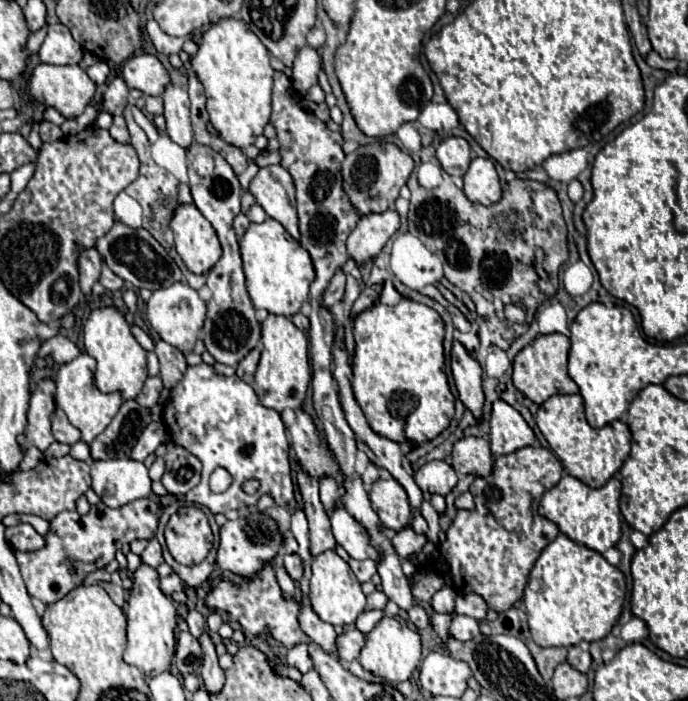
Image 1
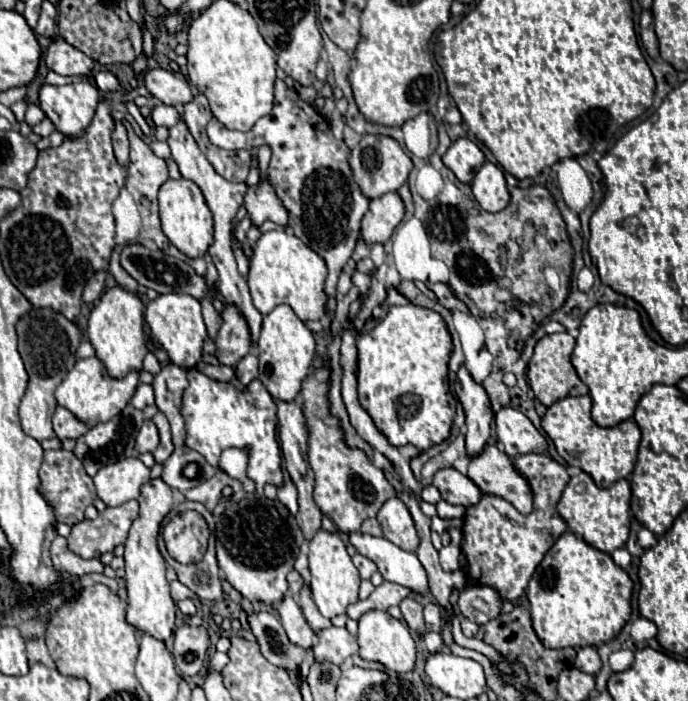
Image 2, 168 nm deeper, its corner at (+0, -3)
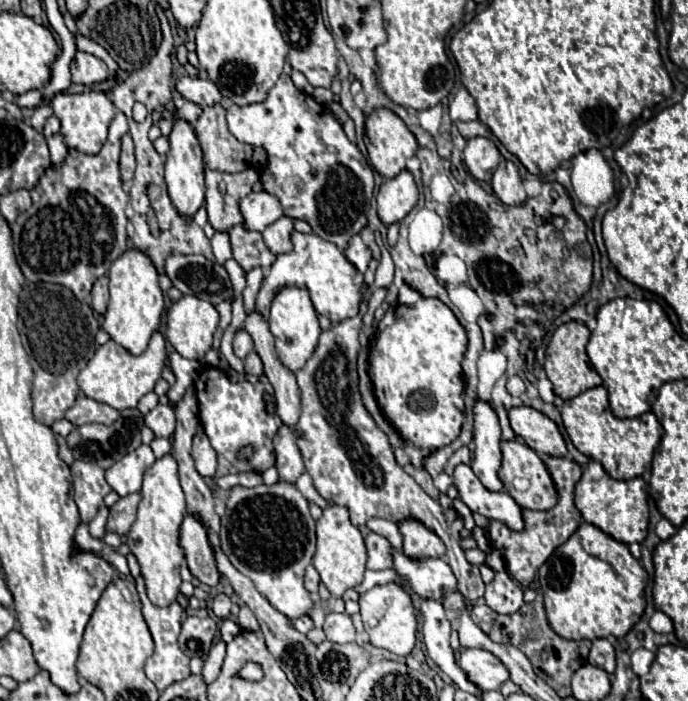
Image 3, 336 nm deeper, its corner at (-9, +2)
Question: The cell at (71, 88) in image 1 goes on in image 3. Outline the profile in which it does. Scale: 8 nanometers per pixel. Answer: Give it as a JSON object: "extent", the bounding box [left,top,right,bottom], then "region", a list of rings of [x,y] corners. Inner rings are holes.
{"extent":[51,93,115,155],"region":[[[81,93],[81,95],[57,95],[51,101],[53,113],[59,119],[61,127],[59,133],[63,135],[63,141],[69,149],[77,149],[85,155],[97,155],[101,151],[105,139],[107,139],[107,129],[109,123],[113,121],[115,107],[113,103],[105,97],[105,93]]]}

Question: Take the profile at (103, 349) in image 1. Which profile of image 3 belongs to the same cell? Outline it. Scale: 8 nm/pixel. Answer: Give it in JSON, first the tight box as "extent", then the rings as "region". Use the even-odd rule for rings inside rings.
{"extent":[103,247,165,355],"region":[[[131,247],[113,261],[107,277],[111,297],[103,319],[103,329],[111,335],[113,341],[123,345],[129,353],[139,355],[145,351],[153,331],[159,327],[165,309],[165,297],[157,281],[159,273],[149,255],[145,255],[145,251]]]}

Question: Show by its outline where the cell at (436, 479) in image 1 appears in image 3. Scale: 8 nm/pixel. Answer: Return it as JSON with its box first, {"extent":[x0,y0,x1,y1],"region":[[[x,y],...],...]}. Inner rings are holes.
{"extent":[453,465,525,531],"region":[[[457,465],[453,477],[455,477],[455,485],[459,489],[461,501],[473,513],[481,513],[489,519],[501,521],[503,525],[507,525],[513,531],[525,529],[523,511],[509,493],[505,493],[505,491],[491,493],[485,487],[481,487],[481,481],[473,475],[469,465]]]}

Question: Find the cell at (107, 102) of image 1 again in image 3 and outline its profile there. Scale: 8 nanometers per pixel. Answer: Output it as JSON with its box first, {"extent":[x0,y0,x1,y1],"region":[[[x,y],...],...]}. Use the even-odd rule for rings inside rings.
{"extent":[11,111,129,301],"region":[[[117,111],[109,137],[103,149],[97,155],[85,155],[75,149],[69,149],[69,157],[61,167],[49,167],[39,183],[31,189],[33,205],[25,213],[21,213],[15,223],[11,223],[11,233],[15,241],[17,263],[27,281],[49,281],[69,287],[79,301],[83,301],[93,283],[103,277],[111,263],[127,251],[127,217],[125,207],[129,195],[123,191],[121,173],[119,173],[119,151],[121,151],[121,135],[127,133],[127,117]]]}

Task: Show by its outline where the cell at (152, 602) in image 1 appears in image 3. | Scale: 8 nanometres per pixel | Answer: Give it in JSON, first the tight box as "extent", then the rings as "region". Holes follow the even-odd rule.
{"extent":[127,453,185,607],"region":[[[171,453],[163,455],[161,459],[155,459],[149,471],[145,471],[141,495],[143,499],[139,503],[137,519],[131,525],[127,545],[141,565],[141,575],[145,579],[149,599],[157,607],[167,607],[179,595],[179,585],[181,585],[179,567],[181,561],[185,559],[179,545],[181,519],[185,517],[185,497],[179,485],[177,461],[173,459]]]}

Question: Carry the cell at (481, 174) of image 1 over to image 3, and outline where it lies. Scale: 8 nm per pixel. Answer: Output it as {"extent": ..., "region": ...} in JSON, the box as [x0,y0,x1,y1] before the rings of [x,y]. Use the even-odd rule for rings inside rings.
{"extent":[491,161,527,205],"region":[[[501,161],[499,167],[493,173],[491,179],[495,195],[505,203],[505,205],[523,205],[527,201],[527,193],[523,189],[523,181],[519,175],[519,169],[513,161]]]}

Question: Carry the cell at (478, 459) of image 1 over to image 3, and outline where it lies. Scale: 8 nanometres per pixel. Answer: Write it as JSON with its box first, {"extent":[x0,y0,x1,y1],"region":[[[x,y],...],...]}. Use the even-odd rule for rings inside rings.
{"extent":[501,441,557,511],"region":[[[519,441],[501,443],[501,451],[503,451],[501,479],[505,483],[505,491],[523,509],[535,509],[535,511],[551,509],[557,503],[557,489],[541,457],[531,447]],[[515,477],[527,479],[529,487],[525,491],[517,491],[513,487]]]}

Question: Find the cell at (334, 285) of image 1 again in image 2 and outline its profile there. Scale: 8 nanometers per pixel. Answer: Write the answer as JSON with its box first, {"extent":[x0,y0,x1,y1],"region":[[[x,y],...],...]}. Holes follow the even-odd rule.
{"extent":[338,266,352,296],"region":[[[346,266],[340,274],[340,280],[338,280],[338,294],[344,296],[350,290],[350,286],[352,286],[352,268]]]}

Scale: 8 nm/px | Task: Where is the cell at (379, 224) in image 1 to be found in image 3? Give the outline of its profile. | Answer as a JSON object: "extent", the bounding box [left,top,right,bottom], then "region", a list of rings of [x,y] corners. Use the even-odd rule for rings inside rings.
{"extent":[377,169,419,225],"region":[[[407,169],[395,175],[393,179],[385,179],[377,195],[381,221],[385,225],[403,221],[407,213],[417,205],[417,197],[419,197],[417,185]]]}

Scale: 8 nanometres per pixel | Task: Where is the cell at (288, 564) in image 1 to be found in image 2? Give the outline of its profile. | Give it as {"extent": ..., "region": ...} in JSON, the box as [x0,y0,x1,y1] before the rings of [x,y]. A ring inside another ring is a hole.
{"extent":[288,570,304,598],"region":[[[292,570],[292,572],[288,574],[288,594],[294,596],[294,598],[298,598],[298,592],[300,592],[300,588],[302,588],[302,584],[304,584],[302,576],[300,576],[296,570]]]}

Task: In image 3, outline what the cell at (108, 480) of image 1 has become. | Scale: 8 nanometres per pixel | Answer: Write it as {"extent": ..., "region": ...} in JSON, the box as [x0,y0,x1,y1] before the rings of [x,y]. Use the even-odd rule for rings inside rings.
{"extent":[105,445,155,497],"region":[[[139,445],[135,451],[127,453],[123,459],[119,459],[111,469],[107,469],[105,479],[119,497],[125,497],[129,493],[141,491],[143,473],[153,463],[155,463],[155,455],[153,455],[151,447]]]}

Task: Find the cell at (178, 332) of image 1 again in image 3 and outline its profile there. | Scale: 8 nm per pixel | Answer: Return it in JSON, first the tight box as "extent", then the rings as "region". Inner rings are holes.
{"extent":[165,295,219,361],"region":[[[187,295],[169,307],[165,339],[179,355],[199,361],[211,349],[217,323],[219,313],[209,301]]]}

